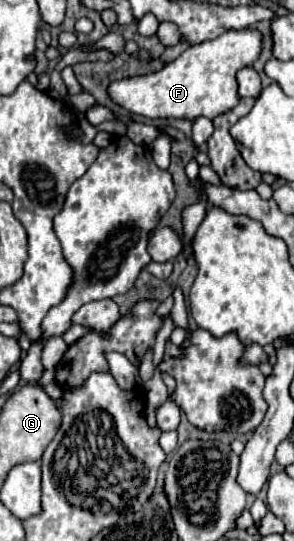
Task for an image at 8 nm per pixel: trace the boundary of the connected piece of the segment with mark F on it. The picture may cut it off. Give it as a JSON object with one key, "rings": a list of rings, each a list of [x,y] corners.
{"rings":[[[230,29],[212,41],[188,47],[176,61],[164,65],[160,71],[142,77],[114,81],[108,87],[110,97],[124,109],[150,117],[150,119],[214,119],[240,101],[236,73],[250,67],[262,51],[264,35],[258,29]]]}

